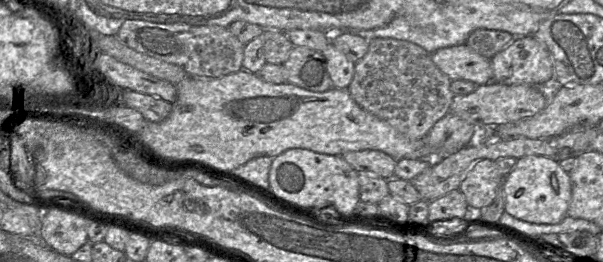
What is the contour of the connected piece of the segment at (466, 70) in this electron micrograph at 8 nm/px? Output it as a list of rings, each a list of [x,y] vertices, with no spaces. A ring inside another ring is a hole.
[[[466,44],[439,49],[432,53],[432,60],[451,81],[465,80],[477,86],[485,85],[493,81],[491,60],[477,54]]]

